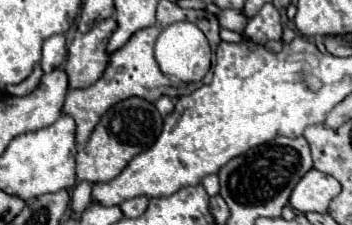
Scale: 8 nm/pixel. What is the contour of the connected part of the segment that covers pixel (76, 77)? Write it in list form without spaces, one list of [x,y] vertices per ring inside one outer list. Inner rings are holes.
[[[106,19],[70,43],[68,59],[64,65],[70,89],[84,89],[98,81],[108,63],[106,43],[114,29],[116,23],[112,19]]]

